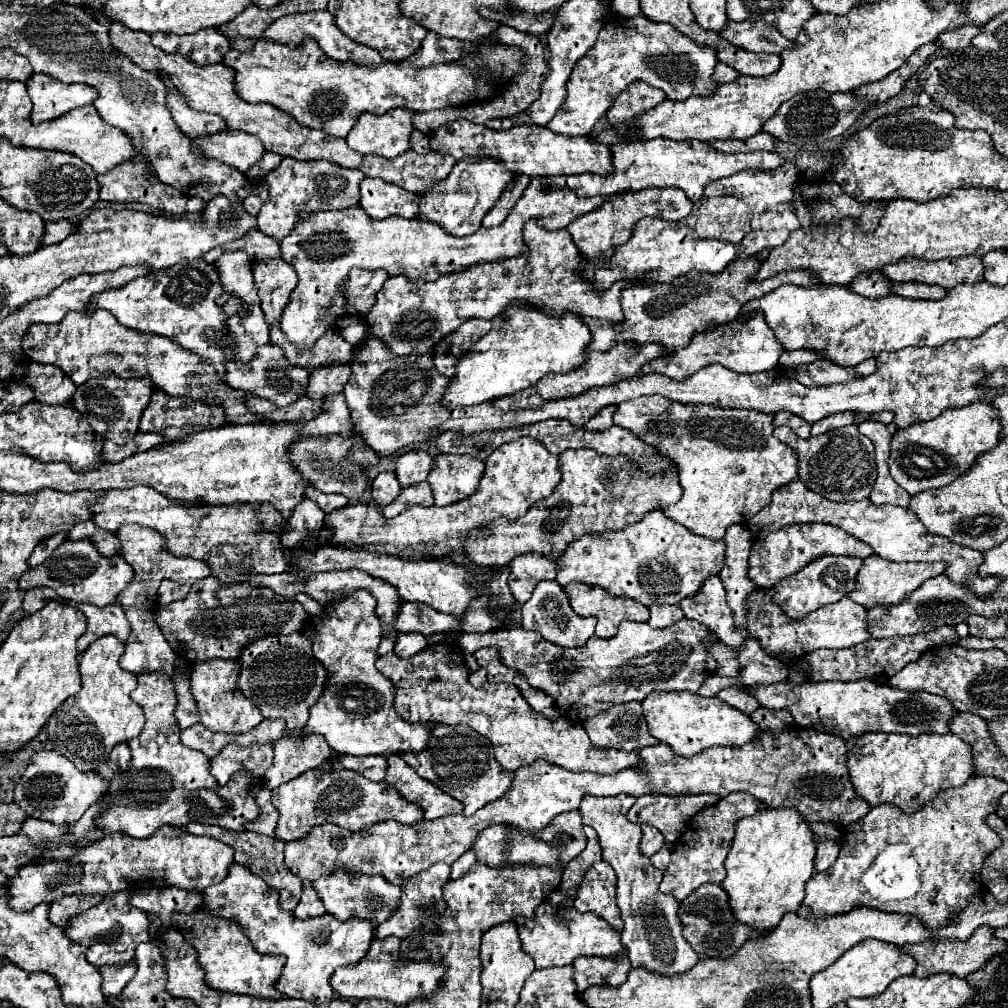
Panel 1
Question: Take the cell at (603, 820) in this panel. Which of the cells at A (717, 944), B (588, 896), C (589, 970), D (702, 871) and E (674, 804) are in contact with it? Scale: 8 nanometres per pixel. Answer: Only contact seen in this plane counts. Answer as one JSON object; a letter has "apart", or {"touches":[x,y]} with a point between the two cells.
{"A":{"touches":[683,933]},"B":{"touches":[615,892]},"C":{"touches":[628,959]},"D":{"touches":[664,892]},"E":{"touches":[632,820]}}

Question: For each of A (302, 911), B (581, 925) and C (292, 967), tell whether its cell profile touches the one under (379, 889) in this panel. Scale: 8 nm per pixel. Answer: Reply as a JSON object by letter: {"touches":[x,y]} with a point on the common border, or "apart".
{"A":{"touches":[318,897]},"B":"apart","C":{"touches":[351,917]}}

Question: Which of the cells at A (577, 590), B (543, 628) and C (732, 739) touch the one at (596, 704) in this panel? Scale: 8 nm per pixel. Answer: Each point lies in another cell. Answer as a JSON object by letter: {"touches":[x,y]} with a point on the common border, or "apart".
{"A":{"touches":[618,626]},"B":{"touches":[553,641]},"C":{"touches":[668,691]}}

